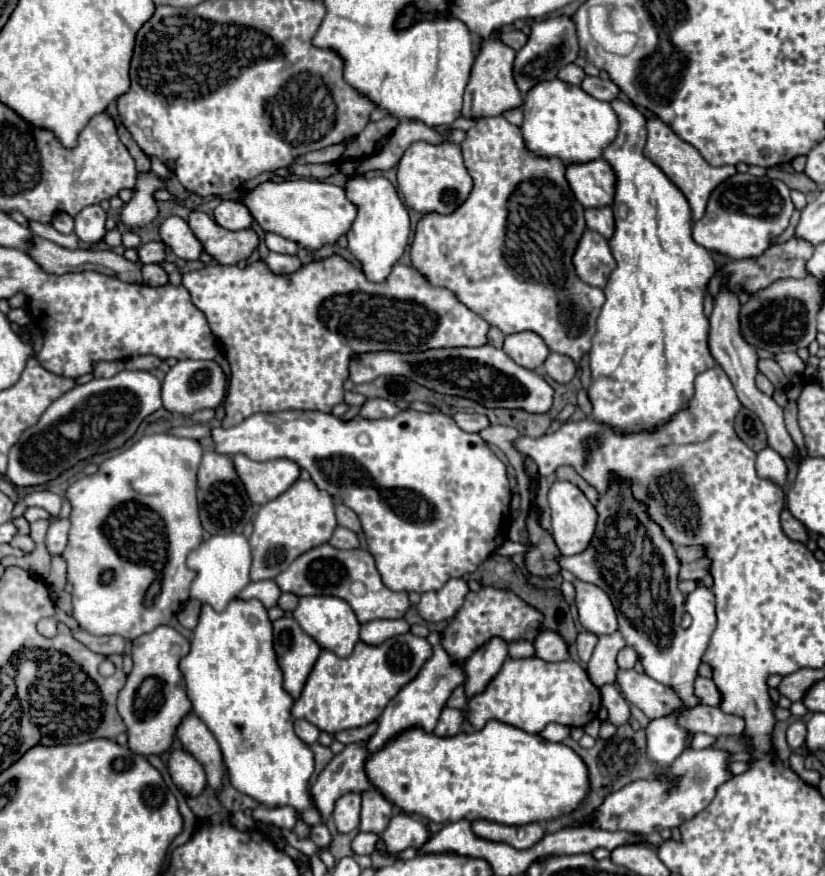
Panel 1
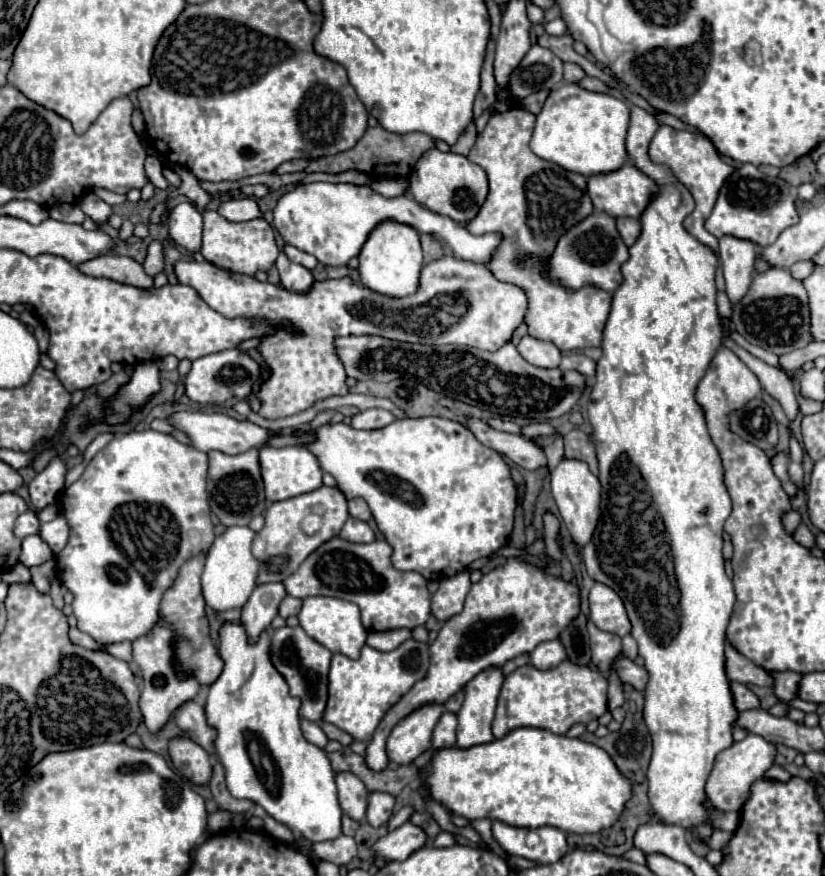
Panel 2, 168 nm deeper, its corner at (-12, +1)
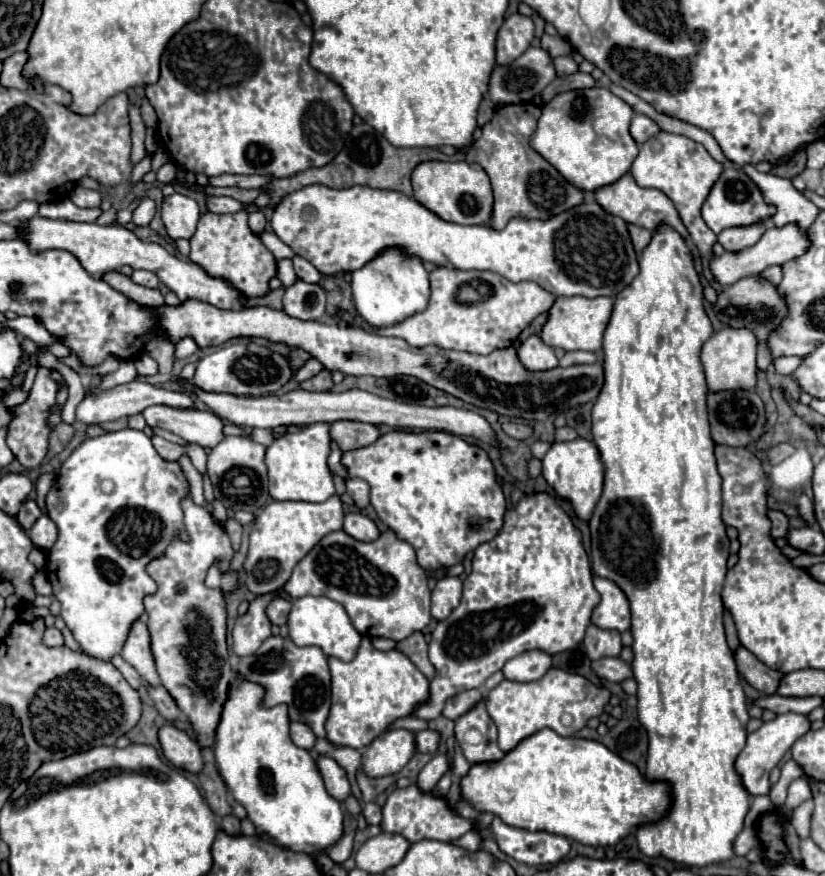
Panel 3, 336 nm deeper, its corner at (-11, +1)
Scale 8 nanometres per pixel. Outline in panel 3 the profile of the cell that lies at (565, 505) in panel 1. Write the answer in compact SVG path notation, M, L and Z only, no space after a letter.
M575 438L569 442L553 442L549 452L543 458L543 476L551 488L555 488L557 496L567 498L581 520L589 520L595 504L603 492L603 474L605 466L601 462L597 446L587 438Z

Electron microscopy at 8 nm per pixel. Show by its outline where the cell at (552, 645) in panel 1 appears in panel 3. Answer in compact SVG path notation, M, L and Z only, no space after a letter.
M523 652L509 660L503 668L503 676L513 682L539 680L551 668L551 656L545 652Z

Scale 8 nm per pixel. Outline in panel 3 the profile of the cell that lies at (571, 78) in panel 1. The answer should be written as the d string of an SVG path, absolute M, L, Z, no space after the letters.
M559 56L559 58L553 58L553 66L555 66L555 72L557 76L569 76L569 74L575 74L579 68L577 68L577 62L569 56Z

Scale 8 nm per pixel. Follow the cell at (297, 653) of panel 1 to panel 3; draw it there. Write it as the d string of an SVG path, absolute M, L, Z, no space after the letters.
M271 636L267 638L261 648L251 654L243 656L237 662L237 672L249 680L259 684L265 690L263 696L263 708L271 708L275 704L287 704L289 708L289 720L291 722L305 722L311 726L315 736L325 736L325 722L329 716L331 706L331 678L329 678L329 666L327 656L317 646L297 646L289 638Z

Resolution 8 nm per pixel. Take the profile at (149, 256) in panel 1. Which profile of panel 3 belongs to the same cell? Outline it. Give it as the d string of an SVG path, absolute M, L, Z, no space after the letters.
M135 270L131 274L131 280L135 284L141 284L141 286L147 286L147 288L157 288L159 286L159 280L153 272L147 272L147 270Z

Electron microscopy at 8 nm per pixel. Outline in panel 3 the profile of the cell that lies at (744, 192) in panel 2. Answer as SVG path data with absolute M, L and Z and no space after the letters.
M725 168L723 174L719 176L719 180L713 184L701 212L703 212L705 224L715 234L719 234L721 230L731 228L731 226L749 226L749 224L767 220L775 212L775 208L763 202L763 196L759 192L759 188L753 184L753 180L747 174L743 174L737 168Z

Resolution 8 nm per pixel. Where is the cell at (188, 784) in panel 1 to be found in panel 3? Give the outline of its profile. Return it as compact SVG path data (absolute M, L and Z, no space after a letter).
M165 724L159 730L159 744L161 750L165 754L165 758L181 770L187 772L199 772L203 768L203 760L201 760L201 748L197 746L197 742L193 738L189 738L189 734L173 724Z

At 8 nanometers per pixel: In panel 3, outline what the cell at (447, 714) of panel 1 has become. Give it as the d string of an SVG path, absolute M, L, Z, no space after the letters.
M423 730L423 732L417 732L415 734L415 746L417 746L417 752L423 752L423 754L433 754L439 746L439 732L435 730Z

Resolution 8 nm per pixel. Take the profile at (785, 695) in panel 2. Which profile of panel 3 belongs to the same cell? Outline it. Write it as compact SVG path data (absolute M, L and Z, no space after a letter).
M739 646L735 652L733 652L733 658L735 658L735 664L737 664L737 670L739 674L753 686L757 688L759 692L763 694L775 694L777 686L779 686L779 680L781 680L781 672L777 670L771 670L769 666L761 664L745 646Z

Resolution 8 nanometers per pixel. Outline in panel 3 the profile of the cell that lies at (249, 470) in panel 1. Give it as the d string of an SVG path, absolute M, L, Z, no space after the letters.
M311 424L305 430L291 432L277 438L265 454L269 468L269 494L273 500L301 500L301 502L325 502L335 494L333 474L327 466L331 454L329 424Z

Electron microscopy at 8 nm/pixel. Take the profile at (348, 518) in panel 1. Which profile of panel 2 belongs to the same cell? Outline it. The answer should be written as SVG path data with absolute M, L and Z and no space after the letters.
M362 498L348 500L348 512L350 512L350 516L354 516L354 518L358 518L358 520L364 520L364 522L368 522L368 520L372 518L370 508L368 508L368 504L366 504Z

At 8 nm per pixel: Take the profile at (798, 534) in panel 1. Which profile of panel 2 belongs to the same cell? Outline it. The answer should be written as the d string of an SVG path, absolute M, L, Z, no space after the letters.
M790 510L790 512L784 514L784 518L782 518L782 524L784 524L786 532L790 532L790 534L800 526L800 522L802 522L802 518L800 518L800 514L798 514L796 510Z

